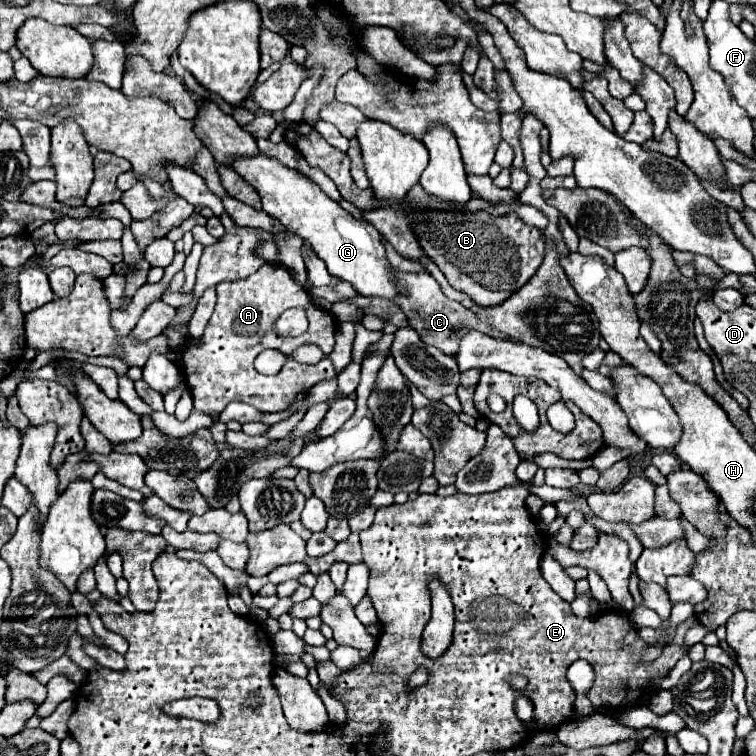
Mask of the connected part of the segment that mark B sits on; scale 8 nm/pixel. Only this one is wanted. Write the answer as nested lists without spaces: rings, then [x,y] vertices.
[[[462,210],[424,212],[424,214],[414,216],[414,232],[416,232],[426,256],[444,272],[448,282],[456,290],[468,294],[472,298],[472,302],[476,302],[478,306],[498,306],[498,304],[506,302],[508,296],[512,296],[516,290],[520,290],[536,274],[536,270],[540,268],[540,264],[544,260],[546,244],[544,244],[542,232],[534,226],[524,224],[514,214],[494,218],[486,212],[474,212],[474,214],[462,212]]]

